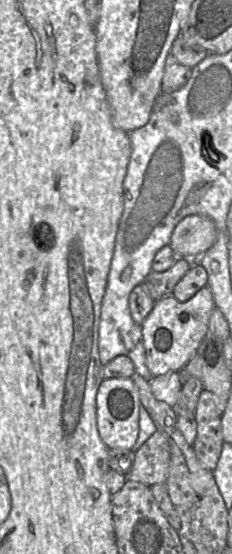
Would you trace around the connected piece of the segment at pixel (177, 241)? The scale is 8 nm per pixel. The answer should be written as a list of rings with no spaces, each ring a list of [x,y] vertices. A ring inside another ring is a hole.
[[[190,215],[182,219],[172,232],[169,246],[177,258],[198,259],[216,241],[214,222],[203,215]]]

